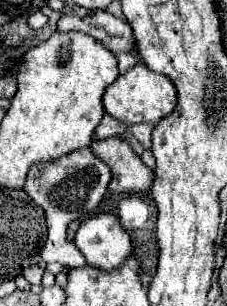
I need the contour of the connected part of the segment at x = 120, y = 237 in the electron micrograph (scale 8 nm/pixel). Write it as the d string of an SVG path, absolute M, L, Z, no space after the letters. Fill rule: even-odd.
M111 212L83 220L73 242L83 252L89 266L107 272L121 266L133 252L127 230L121 226L119 216Z

